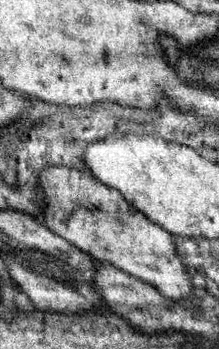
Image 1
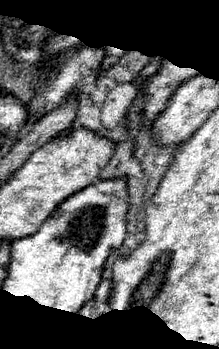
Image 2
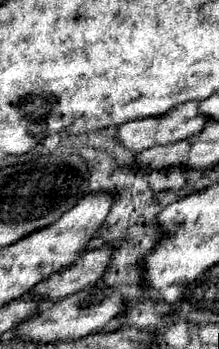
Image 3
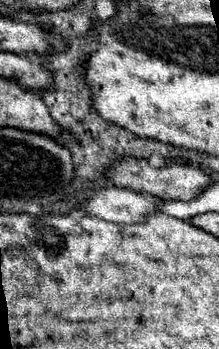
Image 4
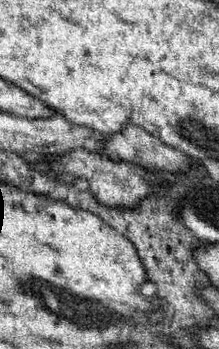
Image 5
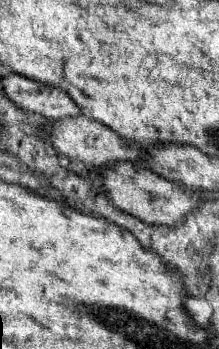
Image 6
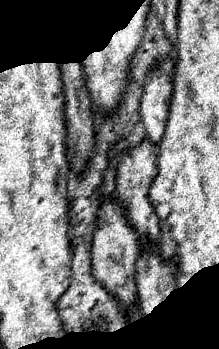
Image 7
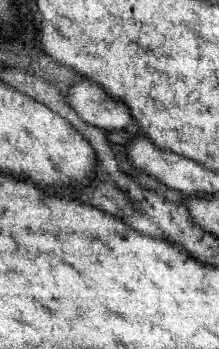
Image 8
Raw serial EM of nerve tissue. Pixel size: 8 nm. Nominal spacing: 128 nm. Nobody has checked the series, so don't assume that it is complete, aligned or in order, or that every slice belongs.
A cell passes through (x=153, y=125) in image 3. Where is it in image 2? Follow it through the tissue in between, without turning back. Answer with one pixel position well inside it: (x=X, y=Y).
(x=194, y=100)

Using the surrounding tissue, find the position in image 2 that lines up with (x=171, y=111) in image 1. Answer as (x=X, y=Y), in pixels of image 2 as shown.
(x=153, y=248)

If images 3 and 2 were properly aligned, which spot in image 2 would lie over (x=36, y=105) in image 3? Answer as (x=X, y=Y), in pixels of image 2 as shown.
(x=157, y=260)

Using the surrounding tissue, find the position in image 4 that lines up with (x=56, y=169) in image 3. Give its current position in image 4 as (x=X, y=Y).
(x=61, y=188)

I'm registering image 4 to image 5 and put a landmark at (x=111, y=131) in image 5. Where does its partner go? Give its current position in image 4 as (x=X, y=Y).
(x=122, y=216)

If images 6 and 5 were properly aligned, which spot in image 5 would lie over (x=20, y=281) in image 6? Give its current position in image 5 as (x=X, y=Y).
(x=20, y=280)

